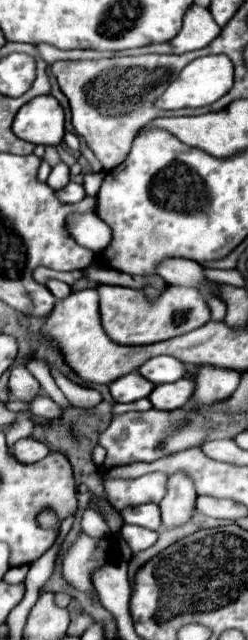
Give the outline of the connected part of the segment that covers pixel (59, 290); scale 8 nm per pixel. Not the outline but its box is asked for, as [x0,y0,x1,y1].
[45,280,71,298]

